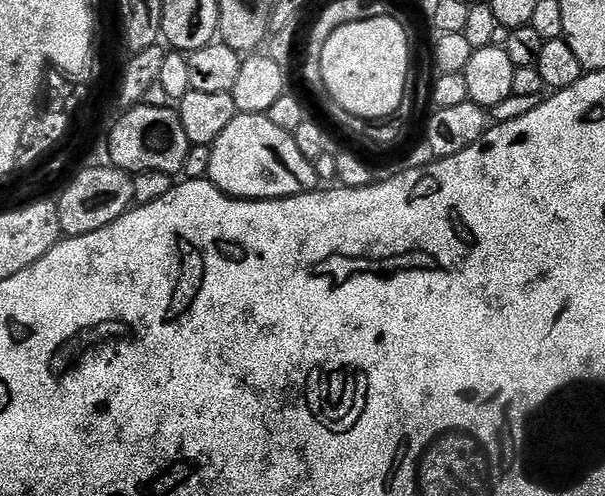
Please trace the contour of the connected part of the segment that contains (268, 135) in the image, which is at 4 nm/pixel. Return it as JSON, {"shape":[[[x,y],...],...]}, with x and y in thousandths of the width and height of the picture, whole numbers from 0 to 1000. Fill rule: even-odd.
{"shape":[[[392,228],[387,248],[360,272],[349,296],[342,363],[359,373],[375,397],[407,405],[460,405],[466,397],[524,387],[521,331],[493,304],[484,270],[446,248],[435,228]]]}

